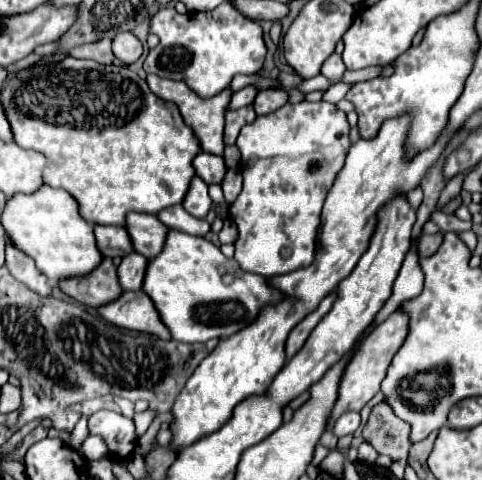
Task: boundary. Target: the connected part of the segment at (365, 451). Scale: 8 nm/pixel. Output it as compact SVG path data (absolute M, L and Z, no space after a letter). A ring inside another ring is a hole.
M368 442L362 443L358 448L358 459L362 462L373 464L378 456L378 453Z

